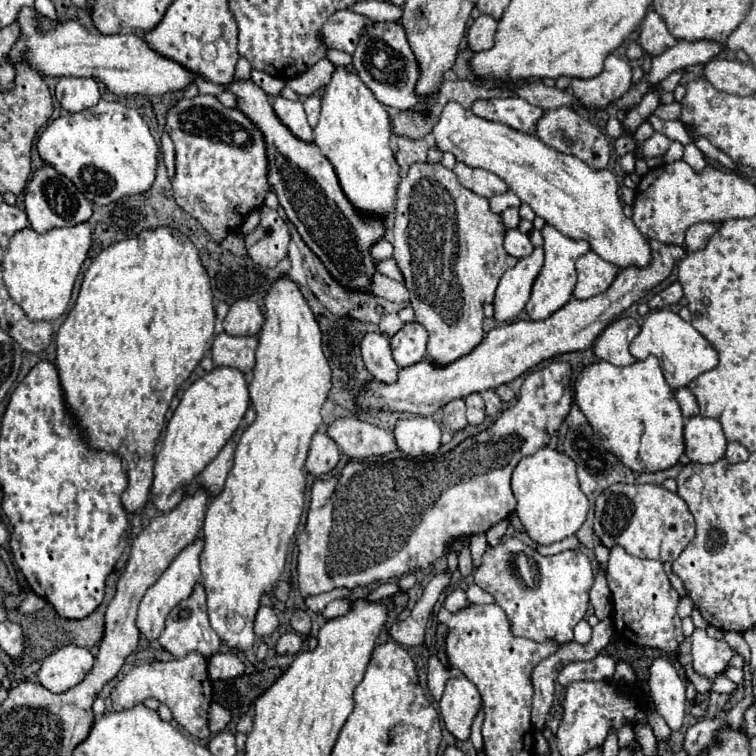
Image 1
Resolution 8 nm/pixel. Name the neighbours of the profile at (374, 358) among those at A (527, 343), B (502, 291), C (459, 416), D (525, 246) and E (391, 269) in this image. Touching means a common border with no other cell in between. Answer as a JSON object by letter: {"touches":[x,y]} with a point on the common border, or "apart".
{"A":{"touches":[385,382]},"B":"apart","C":"apart","D":"apart","E":"apart"}

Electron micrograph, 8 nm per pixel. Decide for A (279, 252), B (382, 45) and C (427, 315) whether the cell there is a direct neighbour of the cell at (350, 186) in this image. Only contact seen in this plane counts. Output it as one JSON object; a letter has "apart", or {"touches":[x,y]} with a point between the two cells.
{"A":"apart","B":{"touches":[371,92]},"C":{"touches":[396,199]}}

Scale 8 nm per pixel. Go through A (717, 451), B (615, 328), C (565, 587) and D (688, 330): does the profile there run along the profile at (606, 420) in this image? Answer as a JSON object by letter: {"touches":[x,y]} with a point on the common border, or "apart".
{"A":{"touches":[683,438]},"B":{"touches":[616,365]},"C":"apart","D":{"touches":[661,369]}}

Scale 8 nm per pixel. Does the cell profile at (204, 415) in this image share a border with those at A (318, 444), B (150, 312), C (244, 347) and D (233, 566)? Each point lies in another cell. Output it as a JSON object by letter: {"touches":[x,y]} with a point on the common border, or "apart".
{"A":"apart","B":{"touches":[153,477]},"C":{"touches":[232,367]},"D":{"touches":[248,393]}}

